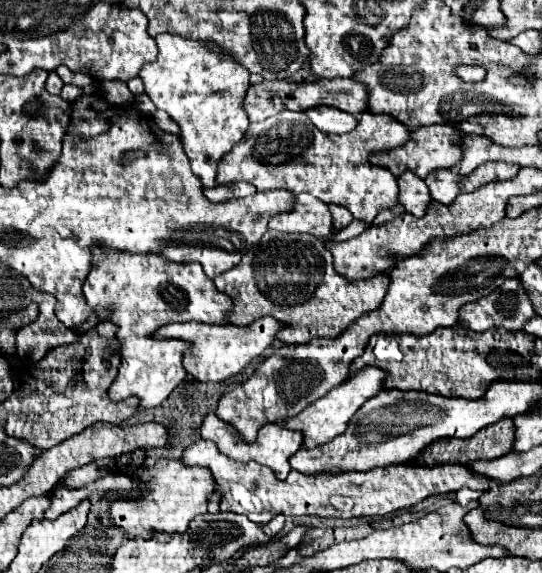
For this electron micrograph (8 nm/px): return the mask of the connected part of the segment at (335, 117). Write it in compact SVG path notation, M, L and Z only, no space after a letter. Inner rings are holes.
M326 105L306 109L306 117L324 133L348 133L356 127L356 119L348 113L342 113L338 109L330 109Z

